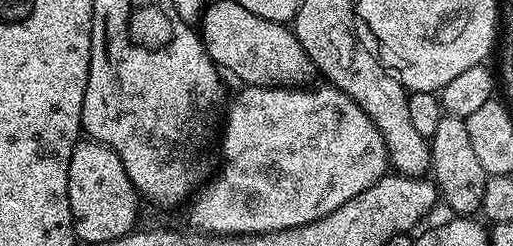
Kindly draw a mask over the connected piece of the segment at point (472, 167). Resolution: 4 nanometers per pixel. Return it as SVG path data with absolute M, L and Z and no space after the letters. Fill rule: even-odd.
M444 116L442 123L438 123L438 131L430 139L432 151L432 164L430 166L431 180L435 181L438 190L438 197L453 210L456 215L472 215L479 210L482 203L482 195L486 192L486 183L489 176L486 171L482 171L482 163L478 159L477 152L474 151L473 144L470 143L470 131L466 129L466 123L462 117Z

